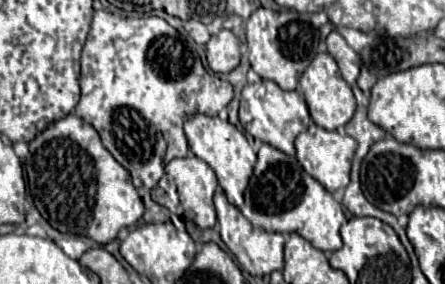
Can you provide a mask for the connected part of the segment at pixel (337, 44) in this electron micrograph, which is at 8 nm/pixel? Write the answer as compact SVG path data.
M336 30L326 38L326 46L328 46L328 52L332 54L332 58L338 62L342 78L350 86L354 86L360 76L360 56L346 44L346 40Z

